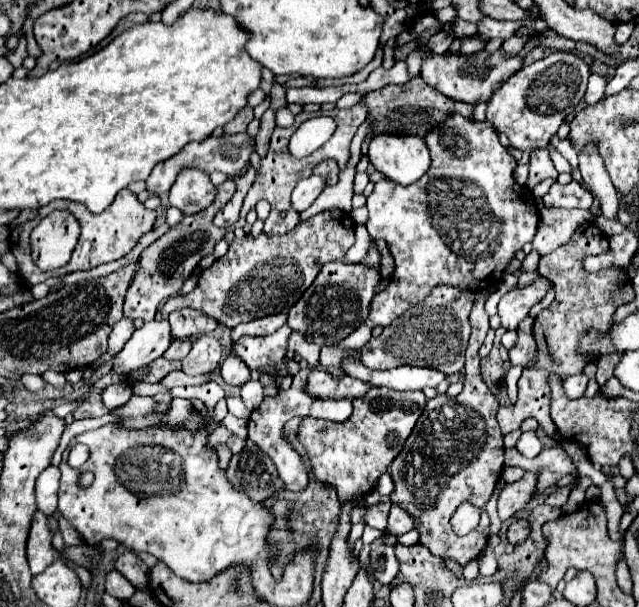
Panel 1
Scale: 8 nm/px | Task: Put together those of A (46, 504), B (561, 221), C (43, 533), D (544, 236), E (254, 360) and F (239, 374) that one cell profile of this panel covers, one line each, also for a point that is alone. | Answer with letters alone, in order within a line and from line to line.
A
B D
C
E
F

